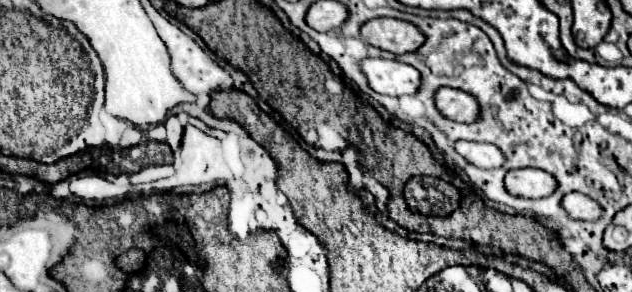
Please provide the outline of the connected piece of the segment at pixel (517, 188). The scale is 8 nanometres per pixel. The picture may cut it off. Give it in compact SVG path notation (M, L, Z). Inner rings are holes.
M511 169L507 171L503 183L513 197L539 199L555 191L555 179L539 169Z

